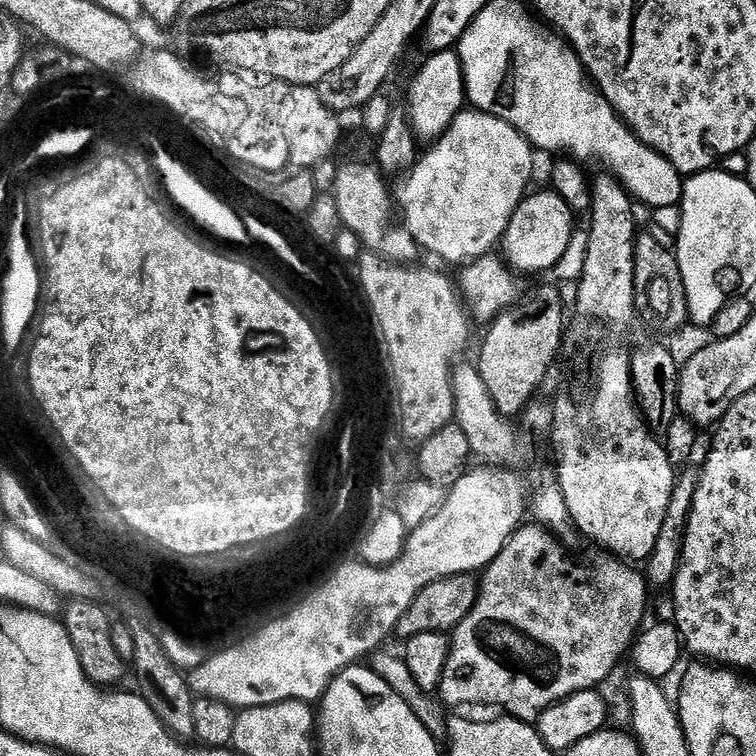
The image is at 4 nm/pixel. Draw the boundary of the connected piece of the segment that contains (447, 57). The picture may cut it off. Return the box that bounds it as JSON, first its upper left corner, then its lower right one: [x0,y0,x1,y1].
[406,51,466,142]

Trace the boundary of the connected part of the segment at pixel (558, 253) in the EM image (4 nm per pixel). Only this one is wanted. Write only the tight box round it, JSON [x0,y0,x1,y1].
[502,190,574,274]

